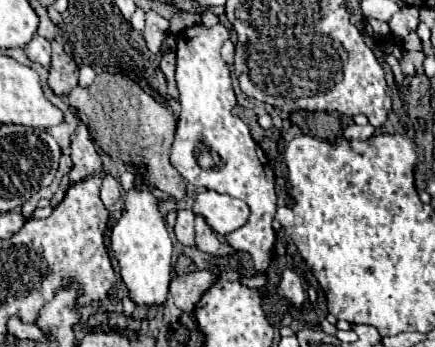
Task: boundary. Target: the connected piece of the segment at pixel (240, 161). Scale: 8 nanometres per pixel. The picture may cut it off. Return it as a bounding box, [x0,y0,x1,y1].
[171,24,277,277]

